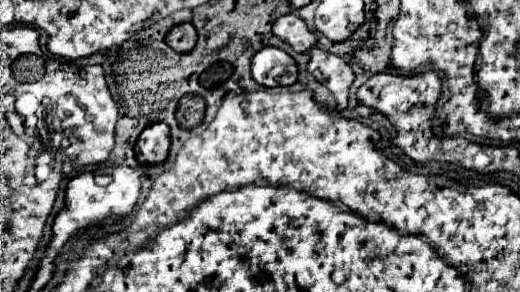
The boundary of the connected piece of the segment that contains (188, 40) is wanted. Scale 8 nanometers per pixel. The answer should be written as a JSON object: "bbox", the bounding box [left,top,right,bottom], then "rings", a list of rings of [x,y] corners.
{"bbox":[166,23,198,53],"rings":[[[182,23],[182,25],[176,25],[168,37],[166,37],[166,43],[178,51],[178,53],[188,53],[194,49],[198,41],[198,35],[196,35],[196,29],[192,23]]]}

